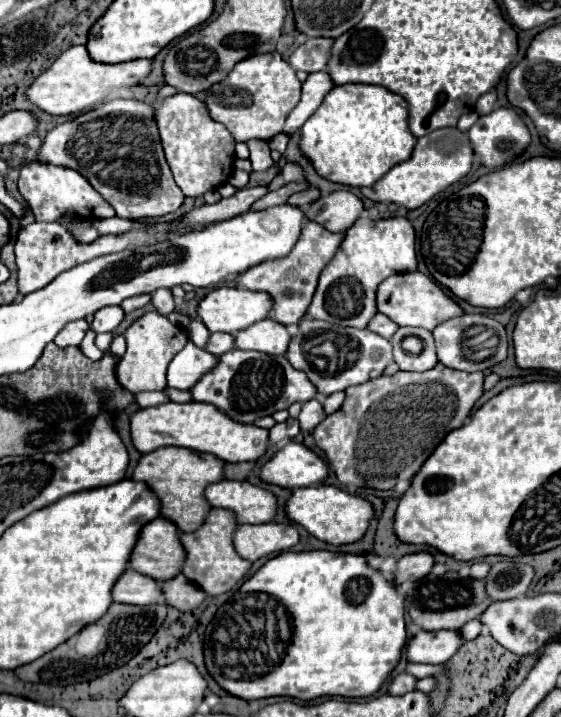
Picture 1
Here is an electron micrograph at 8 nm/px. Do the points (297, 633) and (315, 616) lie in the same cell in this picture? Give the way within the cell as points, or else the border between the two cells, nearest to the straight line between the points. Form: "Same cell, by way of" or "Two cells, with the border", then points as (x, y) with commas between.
Same cell, by way of (314, 627)

